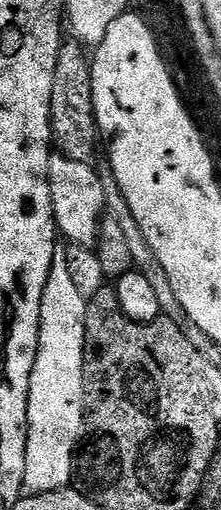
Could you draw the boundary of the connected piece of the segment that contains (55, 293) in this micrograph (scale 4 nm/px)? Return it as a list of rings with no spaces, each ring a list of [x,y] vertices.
[[[56,259],[41,302],[39,349],[29,386],[27,453],[23,487],[28,493],[68,487],[77,472],[77,449],[85,436],[89,385],[84,368],[87,349],[88,297],[77,290],[66,259]]]

